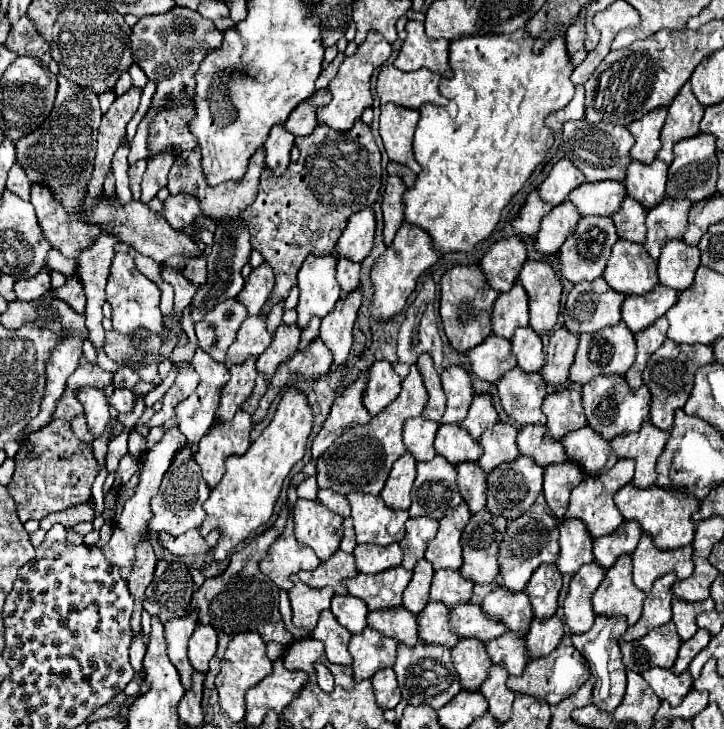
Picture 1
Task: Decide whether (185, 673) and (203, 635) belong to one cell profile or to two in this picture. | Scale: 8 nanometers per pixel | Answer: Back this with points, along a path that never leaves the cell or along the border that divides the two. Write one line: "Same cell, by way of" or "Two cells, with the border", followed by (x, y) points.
Two cells, with the border (193, 670), (193, 666), (190, 664), (190, 659), (187, 655), (187, 645), (190, 636), (192, 636), (194, 630), (196, 629), (196, 626), (199, 623)

